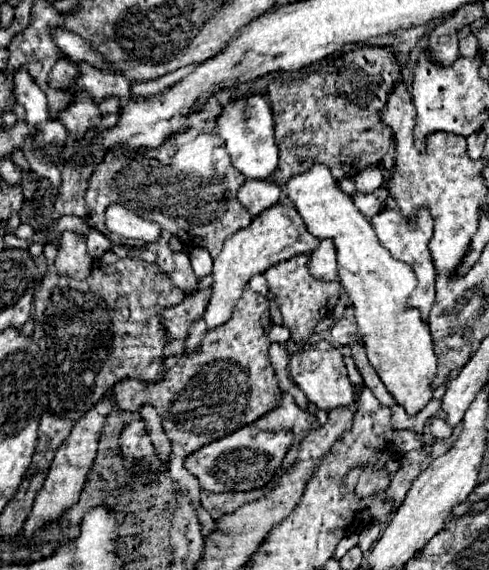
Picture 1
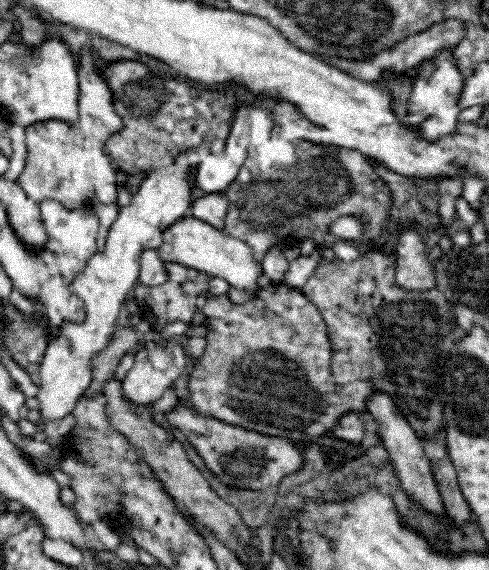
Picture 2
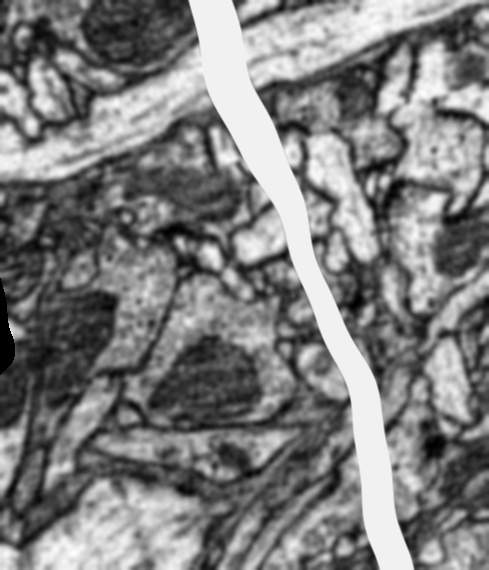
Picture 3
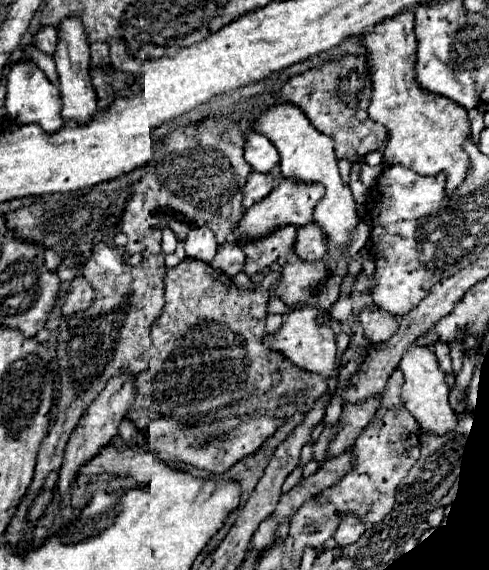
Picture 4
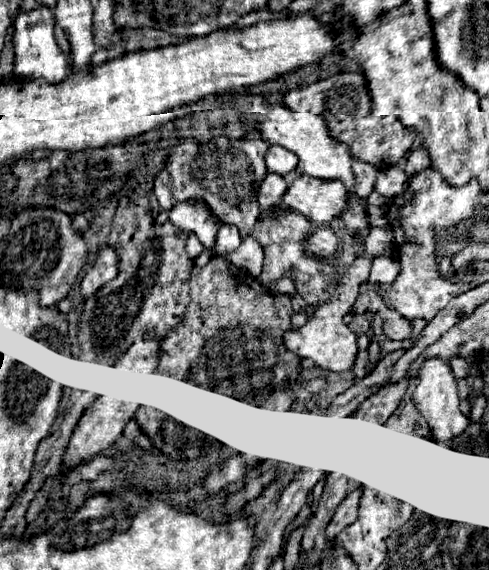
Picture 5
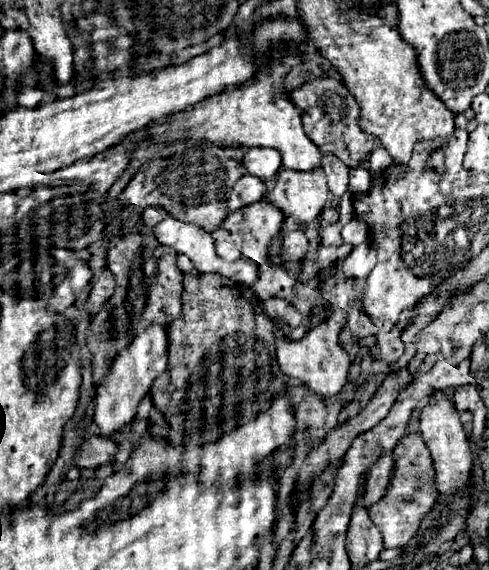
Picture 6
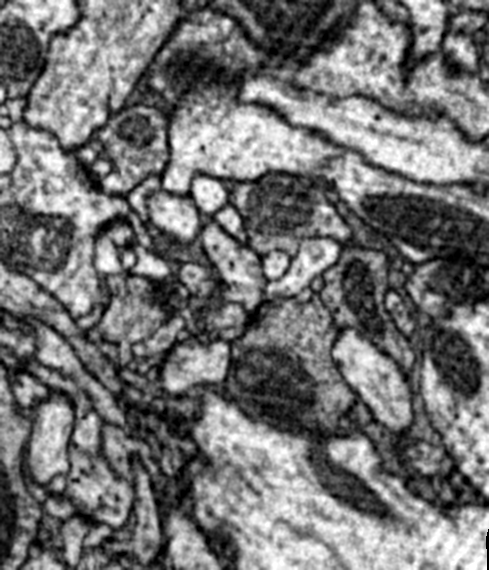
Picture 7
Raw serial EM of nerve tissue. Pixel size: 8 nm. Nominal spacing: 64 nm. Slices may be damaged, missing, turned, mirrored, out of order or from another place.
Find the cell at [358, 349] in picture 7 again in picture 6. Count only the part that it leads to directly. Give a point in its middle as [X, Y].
[130, 379]

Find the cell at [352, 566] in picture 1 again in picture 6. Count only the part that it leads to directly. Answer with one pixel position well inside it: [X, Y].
[363, 543]

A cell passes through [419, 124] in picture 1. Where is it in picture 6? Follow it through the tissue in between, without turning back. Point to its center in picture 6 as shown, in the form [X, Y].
[455, 59]

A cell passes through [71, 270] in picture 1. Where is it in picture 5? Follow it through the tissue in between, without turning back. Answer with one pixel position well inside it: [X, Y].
[106, 264]

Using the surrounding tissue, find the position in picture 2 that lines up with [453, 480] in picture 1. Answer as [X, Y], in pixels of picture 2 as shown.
[13, 476]

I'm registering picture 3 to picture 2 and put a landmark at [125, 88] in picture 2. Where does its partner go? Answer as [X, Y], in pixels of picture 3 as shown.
[370, 88]

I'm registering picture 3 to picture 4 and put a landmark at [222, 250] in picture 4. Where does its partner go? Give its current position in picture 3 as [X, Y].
[233, 263]

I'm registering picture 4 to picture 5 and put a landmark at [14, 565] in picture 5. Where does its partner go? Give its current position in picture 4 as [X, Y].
[22, 560]

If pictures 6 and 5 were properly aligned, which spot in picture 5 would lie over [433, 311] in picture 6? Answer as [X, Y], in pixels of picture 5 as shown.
[467, 310]

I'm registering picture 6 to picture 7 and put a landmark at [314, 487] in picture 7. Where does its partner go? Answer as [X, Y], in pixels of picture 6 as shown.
[189, 486]

